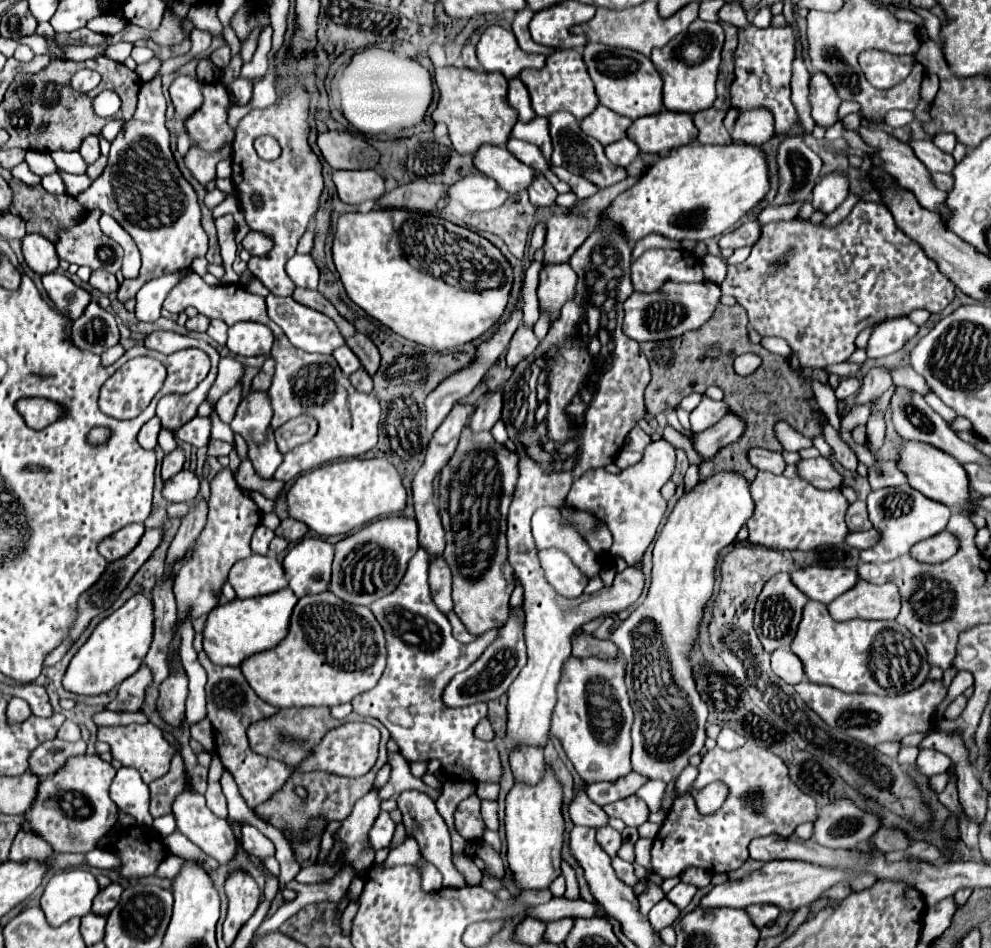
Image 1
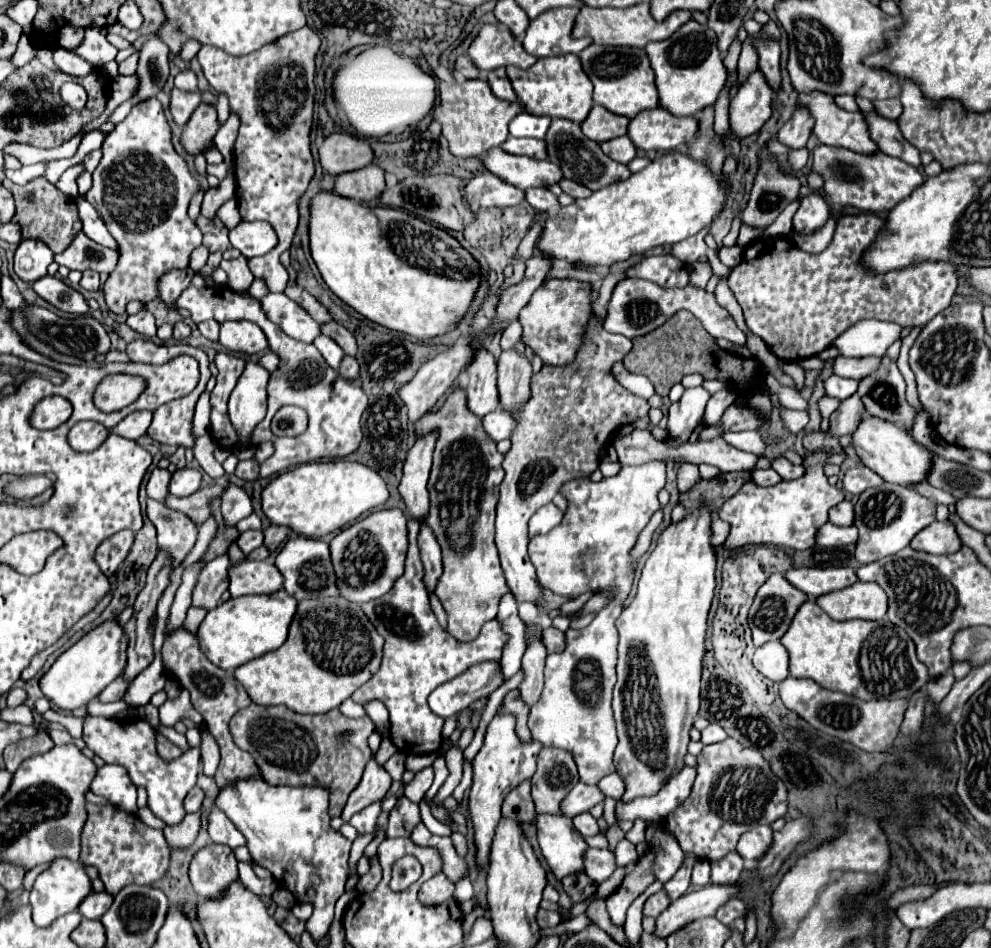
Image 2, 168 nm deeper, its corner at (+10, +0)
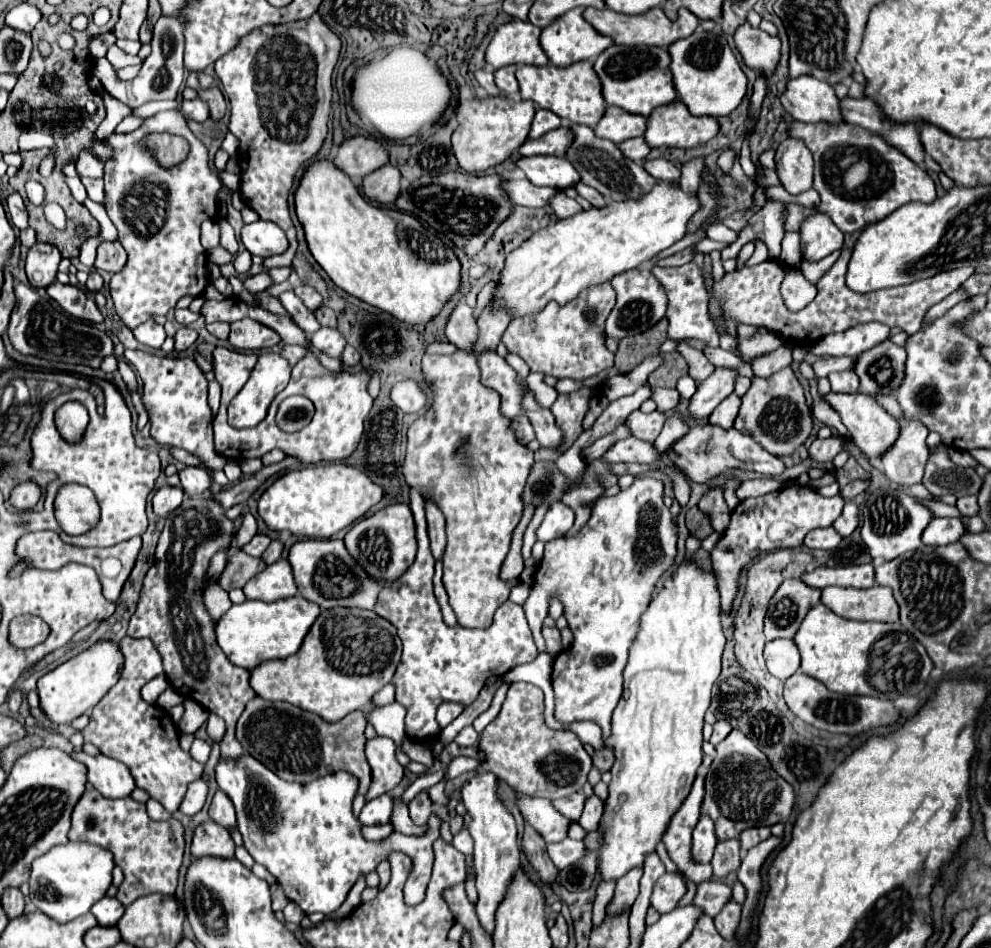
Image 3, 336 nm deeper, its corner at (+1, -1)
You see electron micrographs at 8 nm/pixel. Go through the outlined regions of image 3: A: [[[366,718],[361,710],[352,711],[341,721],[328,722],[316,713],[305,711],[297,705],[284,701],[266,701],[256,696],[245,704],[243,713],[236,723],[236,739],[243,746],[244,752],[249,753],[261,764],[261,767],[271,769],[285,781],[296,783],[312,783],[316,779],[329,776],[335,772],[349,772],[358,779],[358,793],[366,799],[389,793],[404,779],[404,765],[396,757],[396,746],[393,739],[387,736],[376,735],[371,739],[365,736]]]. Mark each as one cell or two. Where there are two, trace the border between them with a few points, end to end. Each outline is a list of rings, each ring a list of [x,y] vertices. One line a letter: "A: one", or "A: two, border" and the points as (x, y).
A: two, border (366, 739), (364, 754), (371, 772), (371, 780), (366, 795)

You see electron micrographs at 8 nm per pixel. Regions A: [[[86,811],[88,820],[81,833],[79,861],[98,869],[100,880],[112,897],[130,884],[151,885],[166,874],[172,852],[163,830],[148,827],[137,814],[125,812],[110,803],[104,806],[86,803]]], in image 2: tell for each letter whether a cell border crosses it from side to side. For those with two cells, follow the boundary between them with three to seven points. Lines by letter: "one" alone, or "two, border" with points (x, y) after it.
A: one

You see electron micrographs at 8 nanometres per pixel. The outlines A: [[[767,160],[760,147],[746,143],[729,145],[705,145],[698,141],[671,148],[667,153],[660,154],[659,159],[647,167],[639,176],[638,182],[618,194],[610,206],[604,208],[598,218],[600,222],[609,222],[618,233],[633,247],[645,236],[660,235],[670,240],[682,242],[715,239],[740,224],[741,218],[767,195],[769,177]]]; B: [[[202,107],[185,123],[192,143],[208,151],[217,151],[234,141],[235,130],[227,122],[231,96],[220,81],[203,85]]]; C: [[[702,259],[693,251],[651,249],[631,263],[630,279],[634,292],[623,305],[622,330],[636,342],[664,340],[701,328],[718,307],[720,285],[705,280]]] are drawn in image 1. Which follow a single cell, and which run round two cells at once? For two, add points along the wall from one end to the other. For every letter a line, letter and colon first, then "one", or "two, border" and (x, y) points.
A: one
B: one
C: two, border (704, 280), (697, 282), (669, 280), (653, 291), (634, 291)

